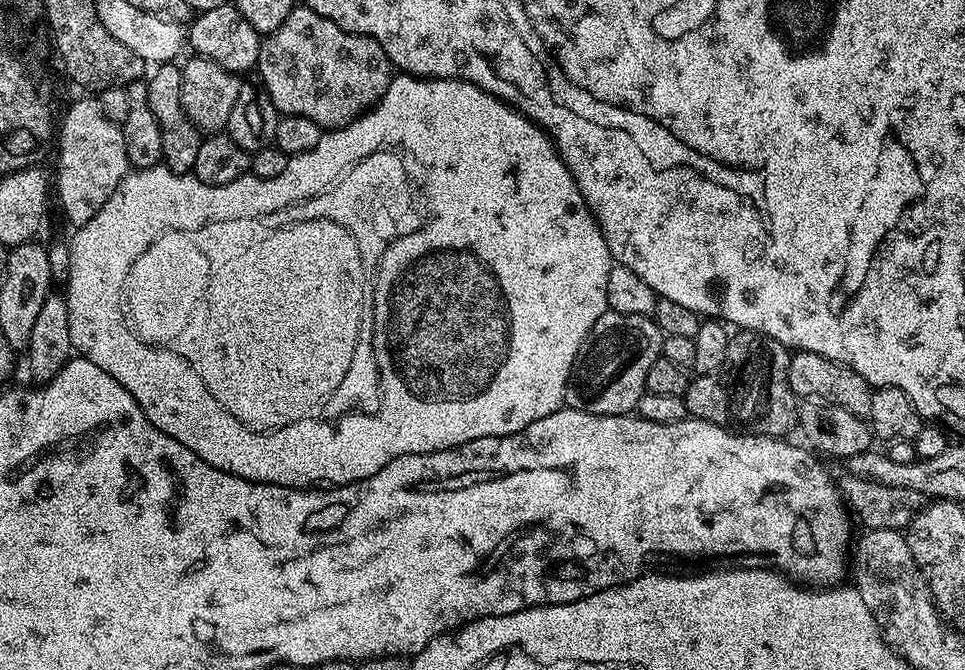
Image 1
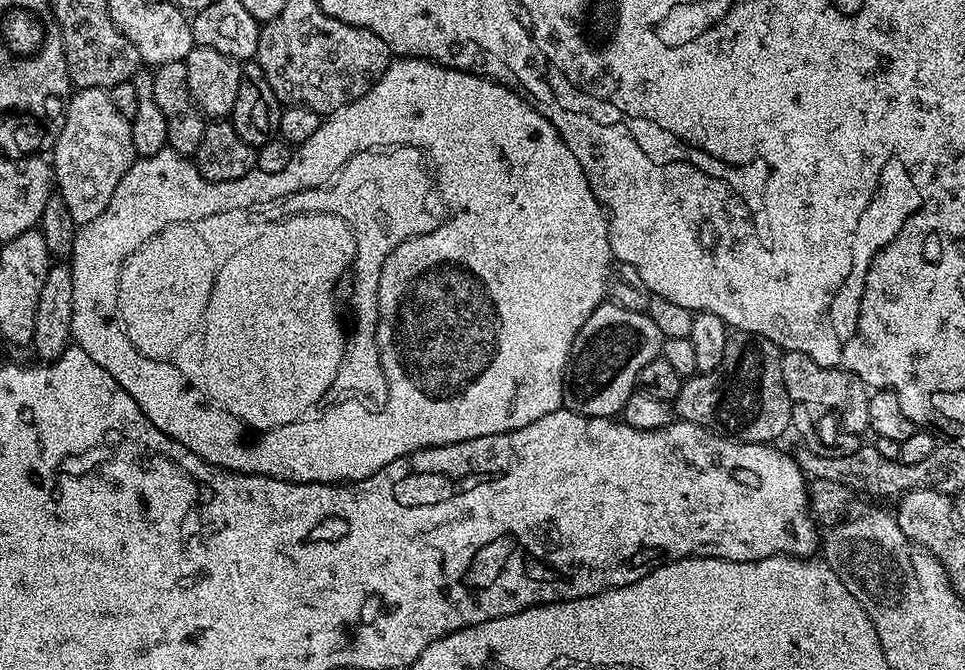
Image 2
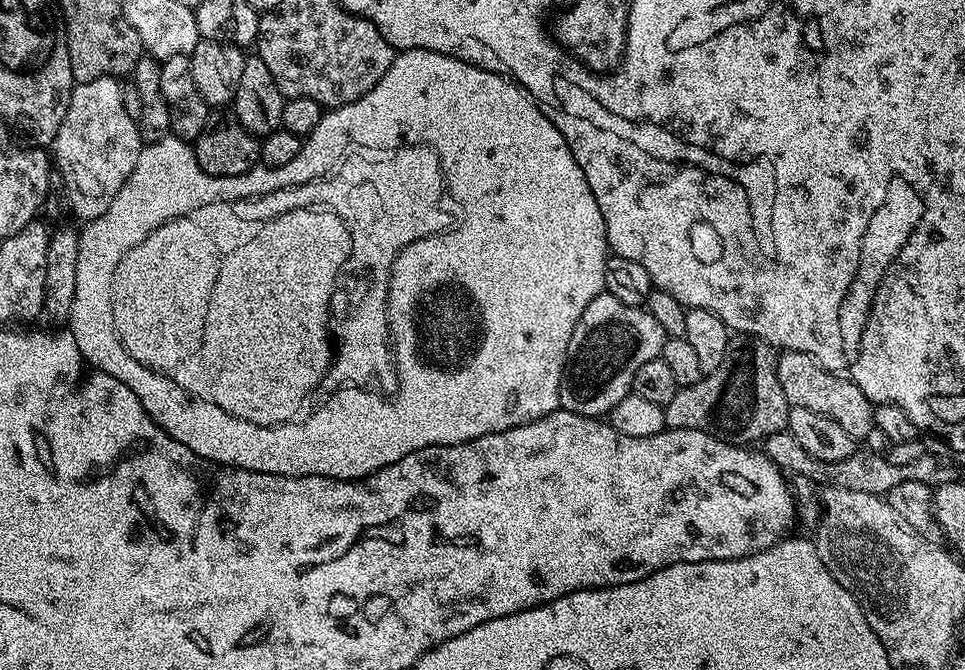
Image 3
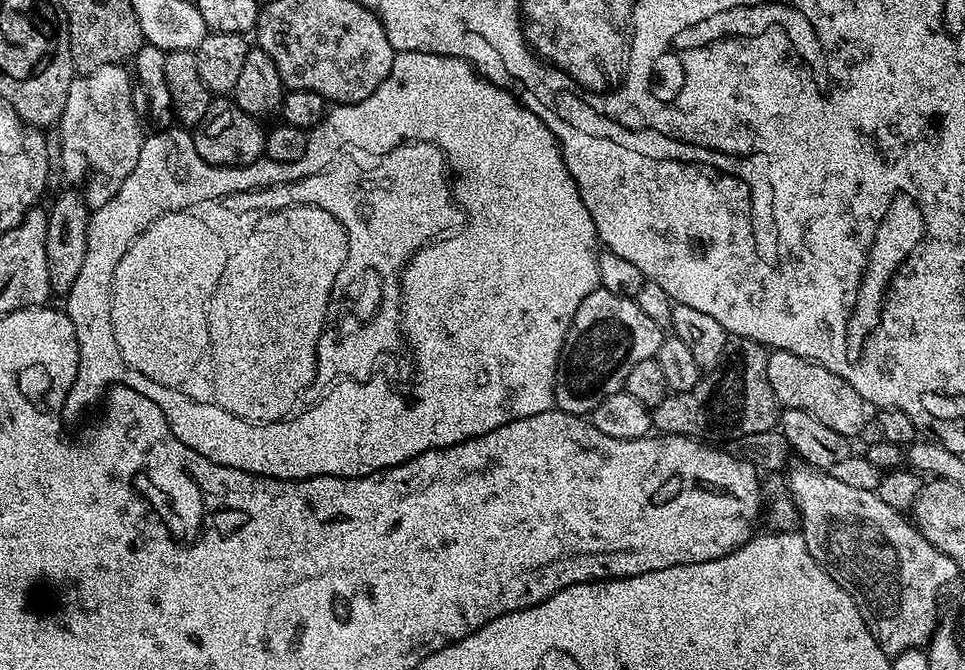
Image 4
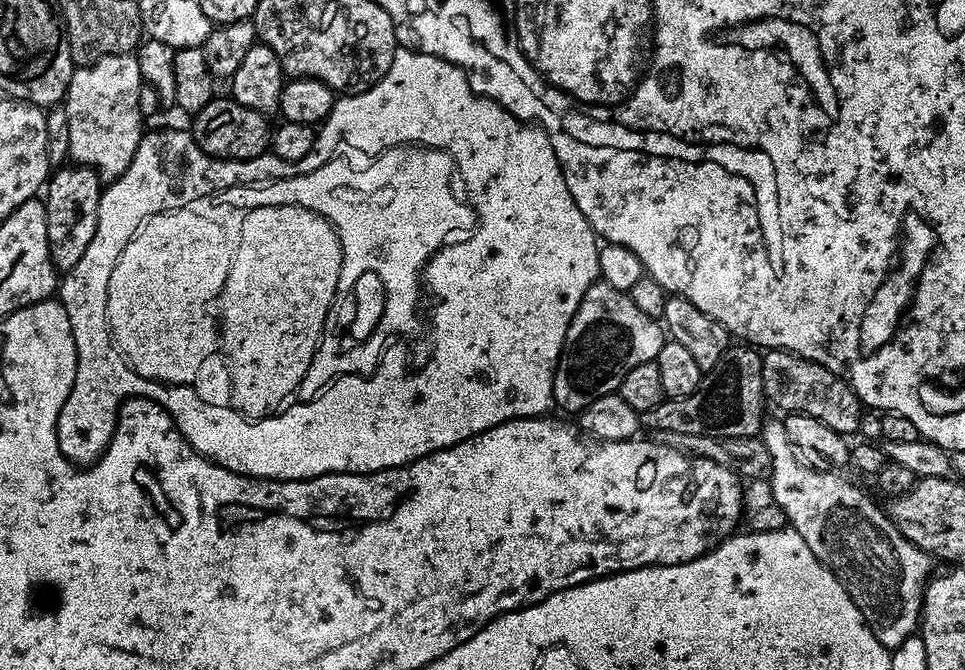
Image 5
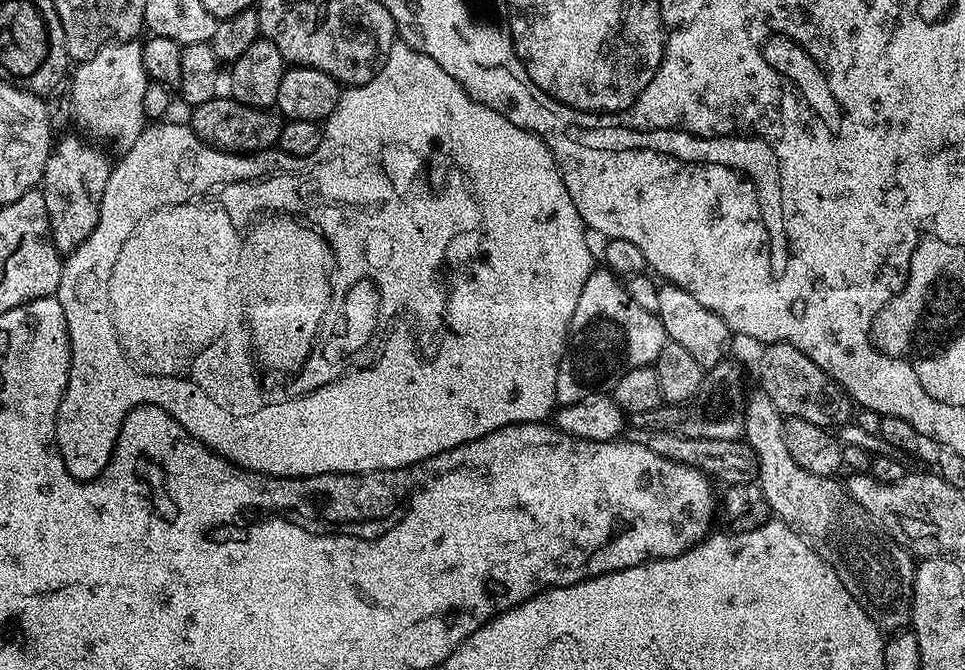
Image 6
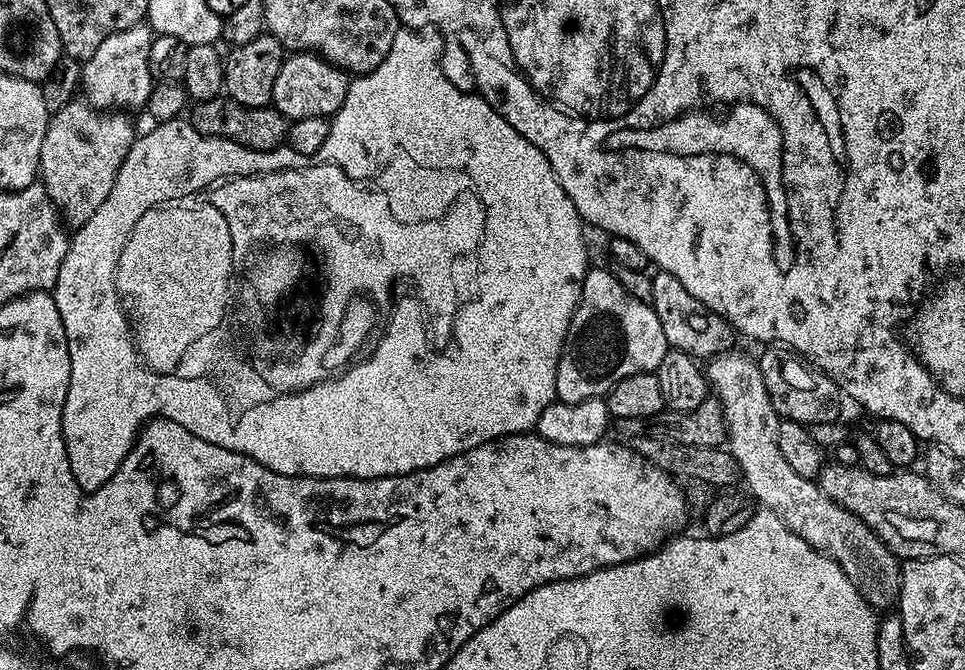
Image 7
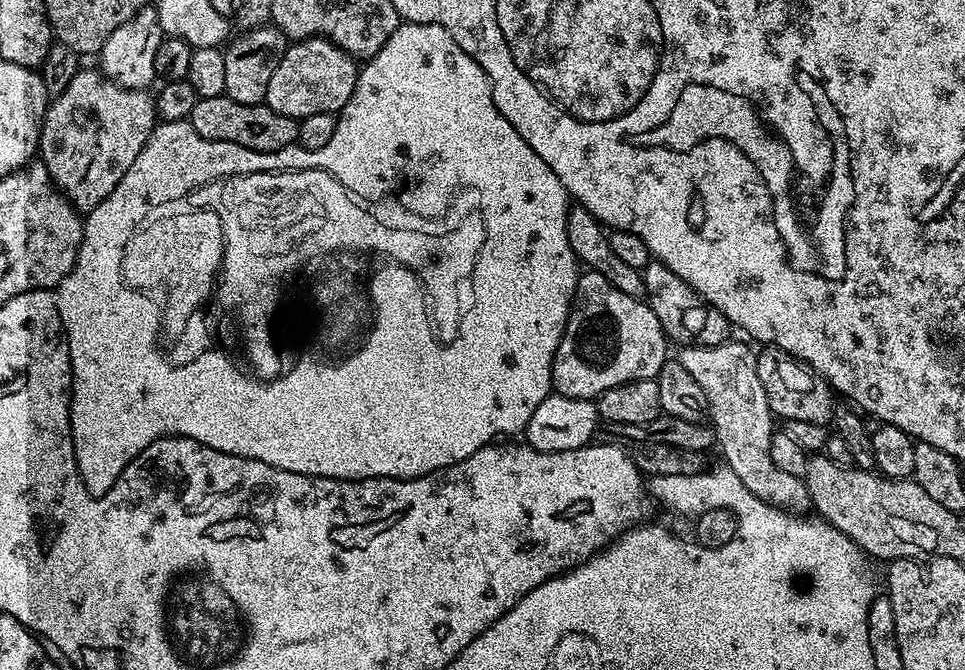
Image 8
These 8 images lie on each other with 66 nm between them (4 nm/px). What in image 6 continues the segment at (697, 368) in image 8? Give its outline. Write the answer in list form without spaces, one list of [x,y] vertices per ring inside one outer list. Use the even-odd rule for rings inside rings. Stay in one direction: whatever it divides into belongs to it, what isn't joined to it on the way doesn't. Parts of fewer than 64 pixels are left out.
[[[759,390],[753,392],[753,396],[751,393],[747,397],[744,406],[743,439],[747,441],[756,455],[759,468],[758,483],[771,511],[788,527],[794,529],[831,566],[834,574],[838,574],[842,586],[850,590],[854,602],[858,602],[858,606],[862,606],[862,610],[870,614],[870,618],[879,628],[882,630],[903,629],[912,615],[912,583],[916,573],[912,553],[893,540],[887,531],[877,524],[873,516],[866,514],[866,510],[862,510],[862,506],[854,502],[847,487],[841,481],[839,484],[839,479],[810,474],[810,470],[802,470],[802,466],[798,466],[798,462],[790,458],[790,450],[786,450],[784,441],[785,417],[780,415],[774,402],[770,402],[765,392]]]

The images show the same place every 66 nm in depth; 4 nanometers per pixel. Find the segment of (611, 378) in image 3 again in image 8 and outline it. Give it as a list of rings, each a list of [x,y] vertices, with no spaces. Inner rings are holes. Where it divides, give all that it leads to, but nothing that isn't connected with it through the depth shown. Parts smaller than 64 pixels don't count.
[[[585,271],[576,281],[576,293],[572,299],[572,311],[568,313],[568,325],[554,354],[552,387],[555,395],[595,401],[606,390],[622,386],[631,380],[655,380],[665,360],[669,359],[668,348],[670,349],[670,341],[647,302],[638,296],[622,294],[622,290],[606,282],[602,274]]]

